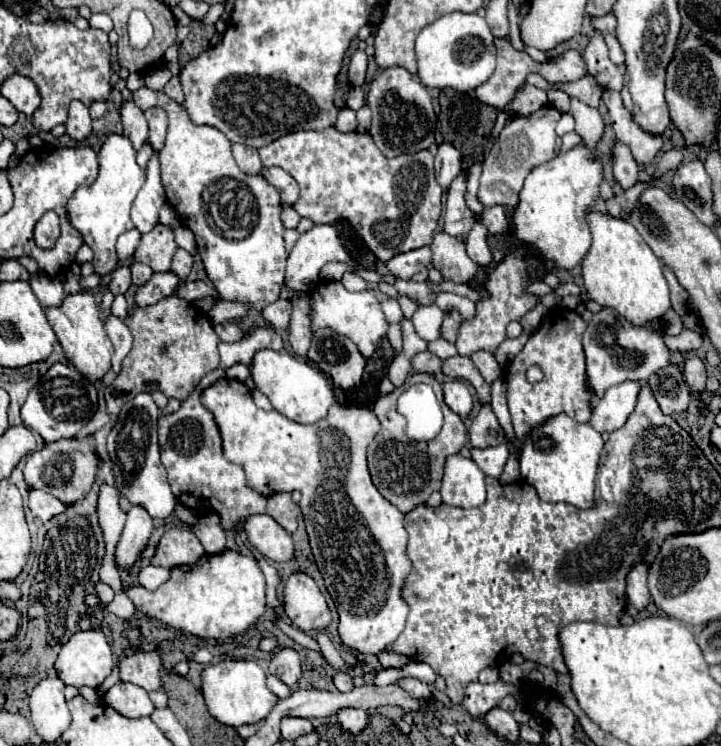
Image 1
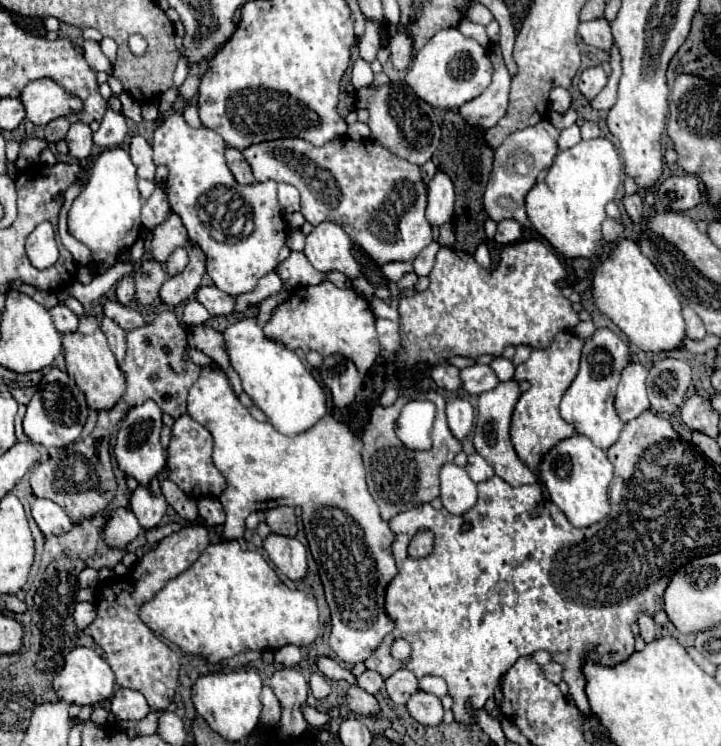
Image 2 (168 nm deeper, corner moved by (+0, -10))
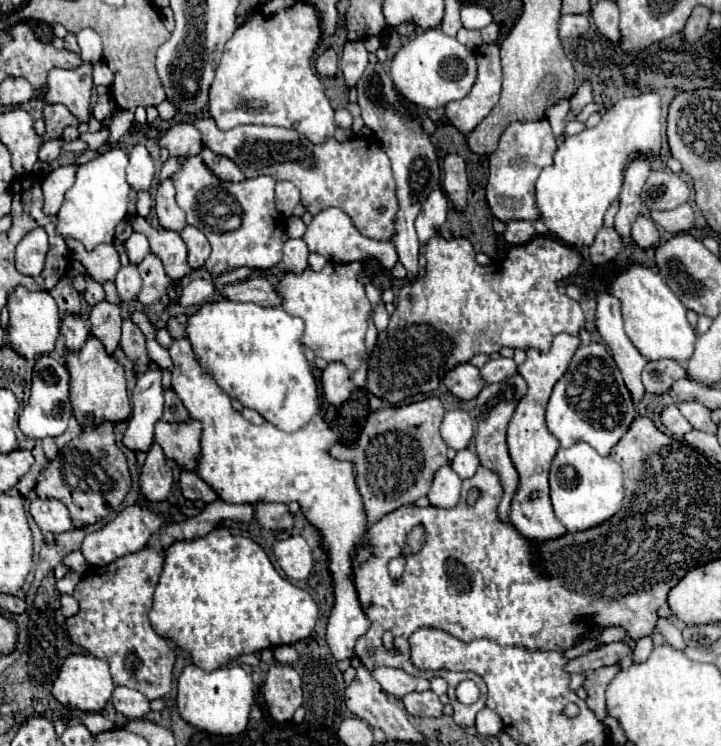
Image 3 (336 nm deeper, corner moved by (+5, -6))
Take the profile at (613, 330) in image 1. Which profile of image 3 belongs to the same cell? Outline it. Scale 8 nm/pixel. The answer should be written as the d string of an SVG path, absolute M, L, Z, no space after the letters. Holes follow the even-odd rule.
M603 343L581 345L565 375L557 381L547 405L547 427L561 441L561 447L571 447L577 441L585 441L599 455L609 455L611 447L623 437L631 421L635 419L635 405L623 385L623 379L615 367L613 355Z

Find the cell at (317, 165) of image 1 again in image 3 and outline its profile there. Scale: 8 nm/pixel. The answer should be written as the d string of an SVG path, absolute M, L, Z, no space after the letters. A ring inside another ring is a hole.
M201 117L193 123L201 135L203 135L203 145L215 151L217 155L229 157L233 163L239 165L239 169L245 173L245 177L259 177L259 175L271 175L273 179L287 179L295 183L295 187L301 191L301 205L311 213L317 215L327 207L339 207L345 211L355 229L361 231L369 239L379 239L379 241L391 241L395 235L395 219L399 211L399 201L397 201L397 191L395 191L395 179L393 179L393 169L387 153L377 145L375 139L369 137L351 137L349 141L337 141L335 137L327 139L327 143L313 145L307 141L303 135L291 129L283 127L265 127L265 125L239 125L231 131L219 131L215 127L215 121L211 117Z

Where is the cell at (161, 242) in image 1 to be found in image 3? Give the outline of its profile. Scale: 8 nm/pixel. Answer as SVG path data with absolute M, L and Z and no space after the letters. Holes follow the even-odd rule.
M171 179L163 181L159 185L159 191L155 195L155 211L157 211L157 219L159 225L167 231L177 231L181 233L185 229L185 213L181 211L181 207L175 201L175 187L171 183Z

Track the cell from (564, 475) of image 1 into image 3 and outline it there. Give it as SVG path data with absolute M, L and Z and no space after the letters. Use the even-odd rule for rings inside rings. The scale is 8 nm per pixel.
M575 443L573 447L559 449L549 471L551 501L557 519L567 531L583 531L595 527L613 517L623 501L623 471L611 457L599 455L587 443Z

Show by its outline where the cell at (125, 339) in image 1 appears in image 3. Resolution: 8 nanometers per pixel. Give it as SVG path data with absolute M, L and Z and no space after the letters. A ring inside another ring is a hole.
M101 301L93 307L89 321L91 333L103 341L107 353L111 355L119 347L121 339L121 309L117 305Z

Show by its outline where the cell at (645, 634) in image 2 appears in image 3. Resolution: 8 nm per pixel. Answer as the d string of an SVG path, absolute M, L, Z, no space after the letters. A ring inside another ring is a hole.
M641 637L633 649L633 661L643 661L649 657L653 649L653 639L651 637Z

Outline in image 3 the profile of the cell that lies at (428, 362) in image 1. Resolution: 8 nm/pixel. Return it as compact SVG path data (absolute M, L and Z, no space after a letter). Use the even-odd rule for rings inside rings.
M461 363L457 367L453 367L445 379L443 379L445 387L459 399L473 399L479 395L479 391L483 389L483 379L479 379L479 369L469 365L469 363Z

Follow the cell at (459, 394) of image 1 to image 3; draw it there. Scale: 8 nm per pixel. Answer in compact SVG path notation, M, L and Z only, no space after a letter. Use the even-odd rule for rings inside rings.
M461 409L447 411L445 417L443 417L443 423L441 423L441 437L455 451L465 449L469 445L471 437L473 437L473 421L471 421L471 417Z

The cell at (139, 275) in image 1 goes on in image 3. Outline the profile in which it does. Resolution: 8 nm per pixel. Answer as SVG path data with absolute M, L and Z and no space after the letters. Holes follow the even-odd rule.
M149 253L143 259L143 263L139 265L139 275L143 279L143 287L141 287L141 293L137 295L137 301L143 305L157 303L165 295L165 291L171 283L171 279L167 277L167 273L163 269L161 259L157 255Z

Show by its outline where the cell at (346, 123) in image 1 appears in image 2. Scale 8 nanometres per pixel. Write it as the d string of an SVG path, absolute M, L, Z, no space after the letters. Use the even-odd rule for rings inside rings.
M354 123L348 127L348 137L354 139L354 141L360 141L360 139L368 139L370 137L370 129L366 123Z

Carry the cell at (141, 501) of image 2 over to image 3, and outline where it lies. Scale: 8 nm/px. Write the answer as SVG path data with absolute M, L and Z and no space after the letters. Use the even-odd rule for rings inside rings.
M153 443L139 475L139 491L149 503L159 503L167 499L171 487L173 487L173 471L167 465L163 449L157 443Z

